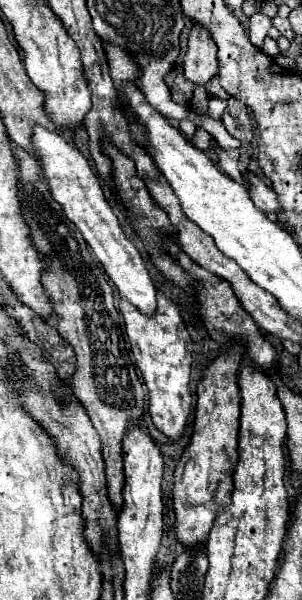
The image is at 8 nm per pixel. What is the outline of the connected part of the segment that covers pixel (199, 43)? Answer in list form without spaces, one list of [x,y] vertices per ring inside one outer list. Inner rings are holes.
[[[194,23],[188,37],[188,53],[184,57],[184,75],[196,85],[206,85],[214,75],[218,75],[216,43],[210,31]]]

